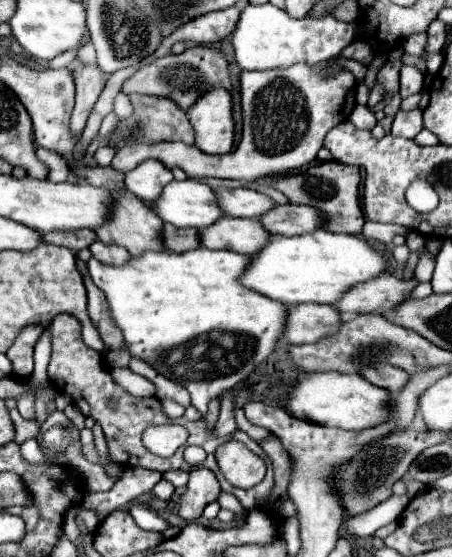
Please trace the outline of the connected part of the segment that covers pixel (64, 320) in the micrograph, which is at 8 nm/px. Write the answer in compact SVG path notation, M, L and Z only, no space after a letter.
M57 314L49 322L47 330L51 332L51 344L53 344L51 362L47 368L49 378L73 398L73 402L79 406L79 410L85 416L91 416L95 418L95 422L101 424L109 452L117 464L125 468L142 467L159 470L159 472L167 472L167 470L191 472L191 466L183 460L183 454L173 454L171 458L159 458L143 446L141 434L147 426L169 422L169 418L163 414L161 402L157 398L135 398L127 394L123 388L115 386L111 372L107 370L101 354L85 346L81 338L81 322L75 316Z

